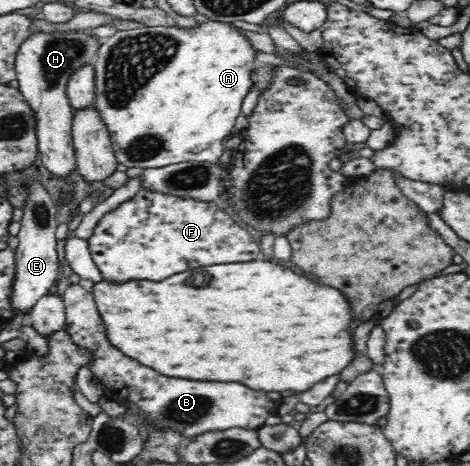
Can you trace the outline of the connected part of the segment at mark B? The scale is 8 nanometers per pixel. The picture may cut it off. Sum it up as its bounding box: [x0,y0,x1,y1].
[63,284,280,438]

